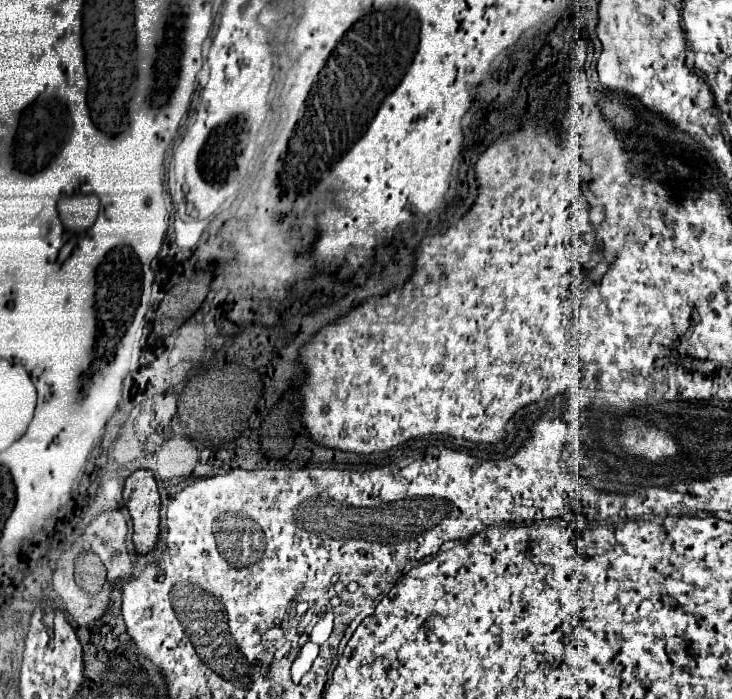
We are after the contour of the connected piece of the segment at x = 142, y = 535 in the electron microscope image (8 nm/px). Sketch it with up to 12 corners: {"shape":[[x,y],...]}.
{"shape":[[149,470],[133,472],[123,496],[137,554],[159,540],[161,498]]}

